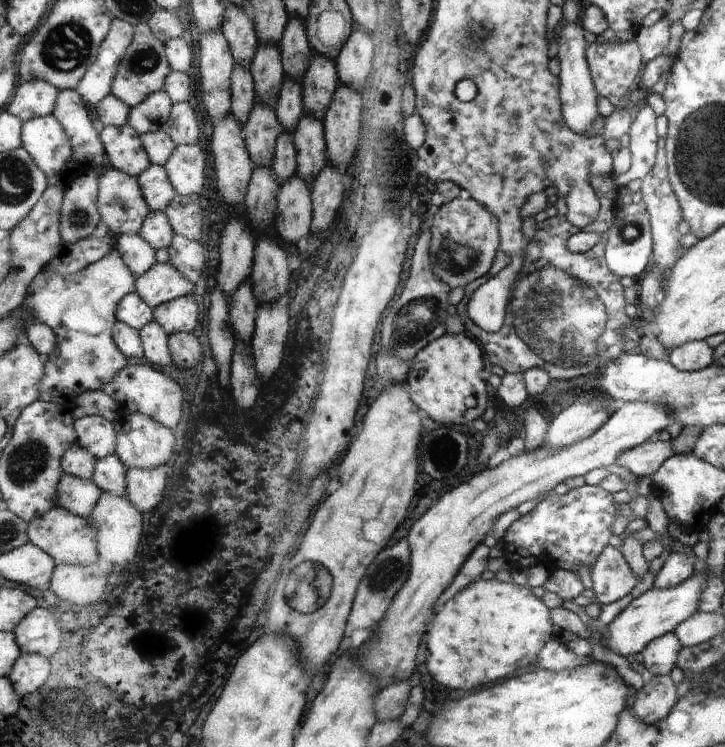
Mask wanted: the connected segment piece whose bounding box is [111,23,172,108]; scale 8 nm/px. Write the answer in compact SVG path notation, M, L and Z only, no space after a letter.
M146 23L135 26L134 37L119 65L118 74L112 84L111 95L122 100L128 107L136 107L150 98L157 91L162 91L167 85L167 77L171 75L165 44L151 32Z

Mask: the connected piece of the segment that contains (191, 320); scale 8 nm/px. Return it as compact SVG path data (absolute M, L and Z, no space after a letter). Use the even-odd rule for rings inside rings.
M192 296L160 304L154 312L155 322L162 325L169 336L176 332L190 333L198 324L198 306Z

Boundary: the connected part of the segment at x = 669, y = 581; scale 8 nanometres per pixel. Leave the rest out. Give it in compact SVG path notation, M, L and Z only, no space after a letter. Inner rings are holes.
M671 552L665 560L664 567L654 580L654 587L668 589L679 587L695 572L694 558L684 552Z

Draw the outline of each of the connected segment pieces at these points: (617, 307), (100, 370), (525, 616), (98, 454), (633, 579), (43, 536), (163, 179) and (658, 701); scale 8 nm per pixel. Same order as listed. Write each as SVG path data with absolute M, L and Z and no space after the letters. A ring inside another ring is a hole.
M613 170L608 176L596 176L591 180L592 189L600 202L594 225L580 230L565 216L559 215L537 224L521 272L512 284L508 306L510 317L501 330L488 333L476 327L467 316L467 303L476 288L511 263L511 257L498 250L489 273L465 287L462 301L456 305L457 315L464 323L464 334L479 341L492 365L502 367L506 373L522 374L530 368L539 367L548 372L551 381L567 380L595 373L609 349L641 354L645 340L637 329L636 320L629 318L625 312L627 304L620 278L613 276L605 264L604 237L617 216L617 200L622 188L614 178L617 176ZM576 232L594 232L602 238L587 252L572 253L567 248L567 241Z
M116 248L76 275L60 277L54 275L48 266L36 275L32 281L31 296L26 302L33 309L33 320L24 320L22 324L26 327L28 323L31 325L36 320L38 323L46 324L57 337L57 348L54 356L49 357L38 400L69 407L80 394L86 391L100 391L127 367L128 359L116 347L112 328L118 320L119 304L123 297L135 291L135 280L134 274L128 269L122 254L118 253Z
M476 580L469 587L460 591L455 599L448 600L440 606L433 616L432 625L426 640L426 651L423 661L428 672L436 682L454 688L454 690L472 690L478 686L492 684L494 680L502 680L510 676L518 668L526 668L538 656L552 637L551 612L543 601L534 596L527 586L516 583L506 584L500 580Z
M88 415L74 421L78 443L98 460L112 456L118 446L118 433L112 420Z
M611 545L598 557L591 567L595 601L598 604L616 602L637 586L637 577L631 572L620 550Z
M54 507L46 514L29 523L29 535L31 543L44 549L55 560L55 566L60 565L90 565L96 563L99 558L98 530L90 523L90 520L68 509Z
M151 164L140 176L139 184L144 184L143 196L148 196L147 204L152 204L152 211L166 212L171 201L175 199L175 188L164 165Z
M647 675L646 682L641 690L635 694L635 702L630 706L633 714L645 724L654 725L666 719L679 700L677 687L670 675Z

